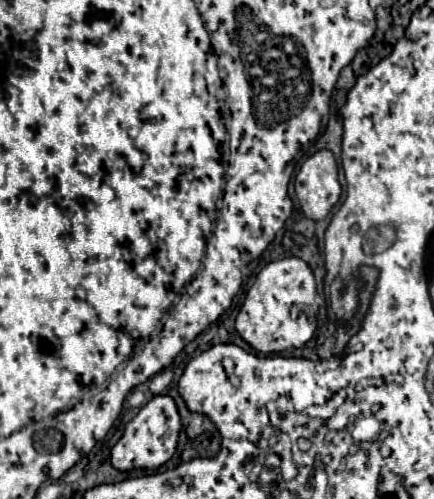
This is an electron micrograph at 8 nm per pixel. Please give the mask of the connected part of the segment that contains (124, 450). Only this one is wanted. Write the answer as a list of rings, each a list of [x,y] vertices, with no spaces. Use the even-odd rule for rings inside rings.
[[[153,396],[139,410],[139,414],[127,424],[121,440],[113,446],[113,450],[111,450],[113,468],[121,470],[121,472],[129,472],[135,468],[157,470],[167,460],[171,460],[171,456],[175,454],[179,430],[181,430],[181,416],[177,412],[173,398],[171,396]]]

